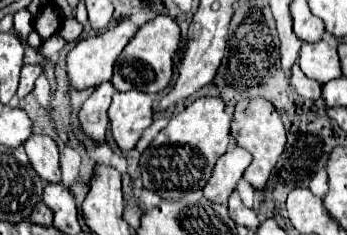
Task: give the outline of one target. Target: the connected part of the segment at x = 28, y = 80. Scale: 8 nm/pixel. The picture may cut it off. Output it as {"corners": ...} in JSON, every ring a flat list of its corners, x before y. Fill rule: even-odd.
{"corners":[[25,64,23,70,21,70,21,82,19,82,17,96,19,98,25,98,33,90,33,84,35,84,35,80,41,74,43,74,43,66,41,64]]}

